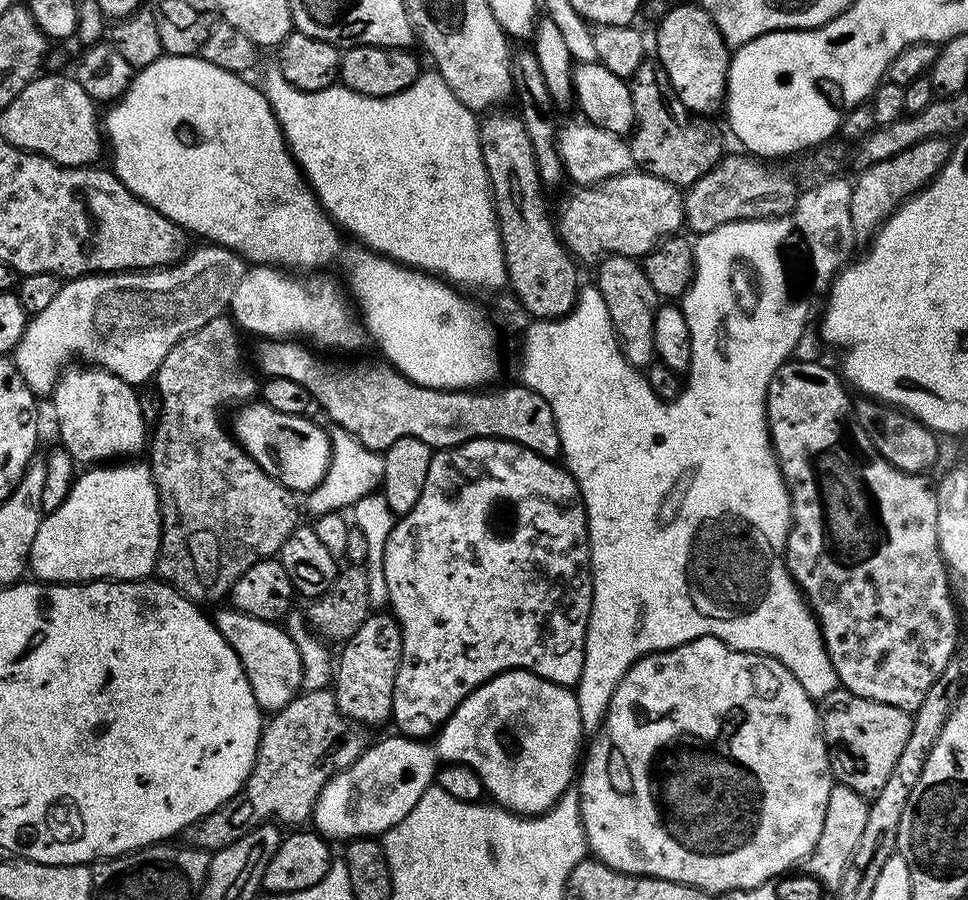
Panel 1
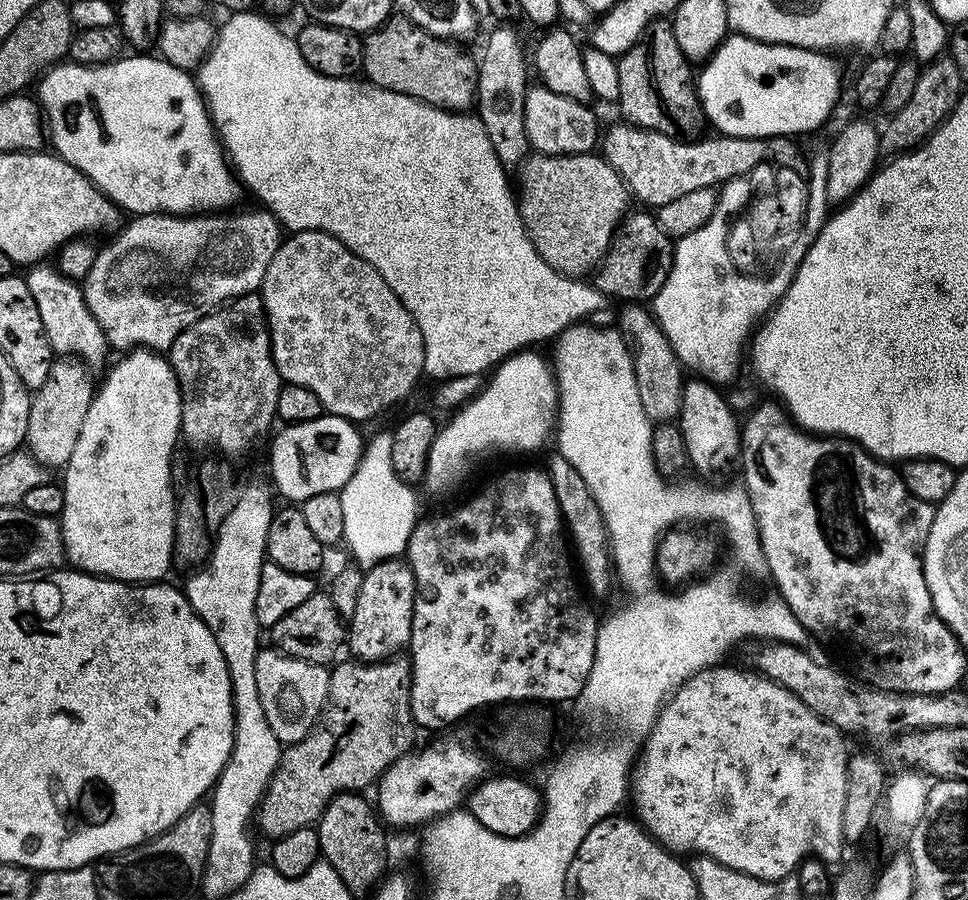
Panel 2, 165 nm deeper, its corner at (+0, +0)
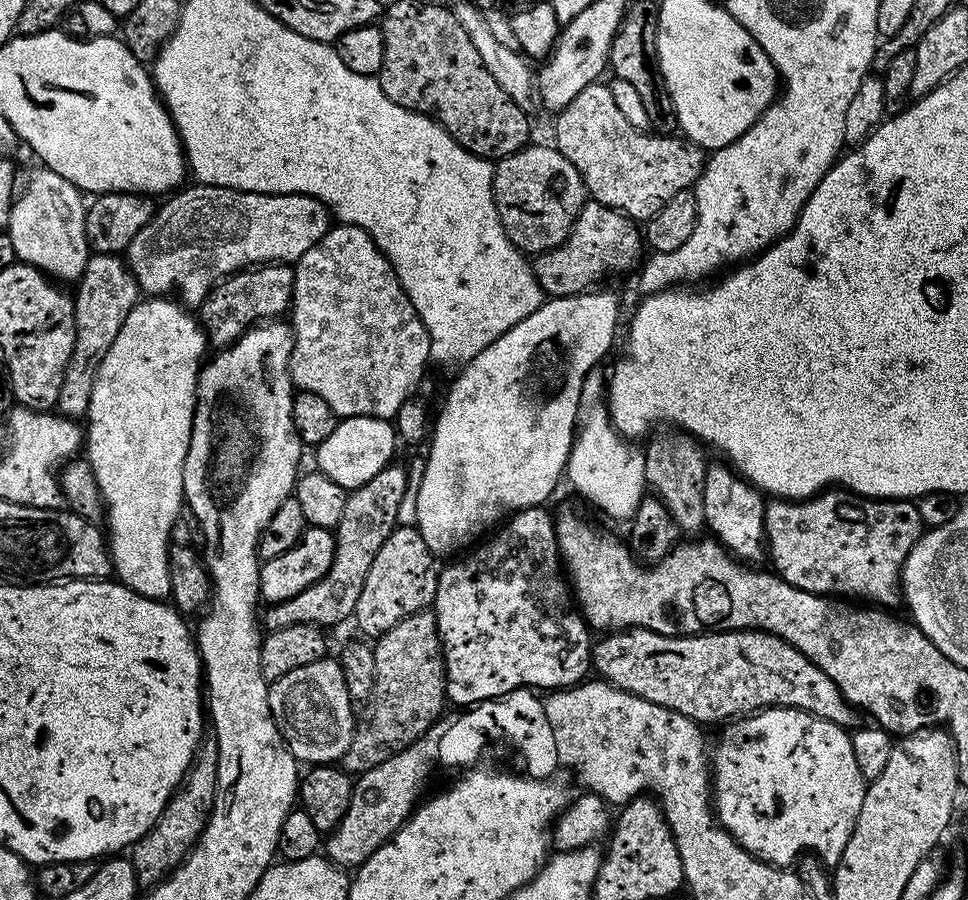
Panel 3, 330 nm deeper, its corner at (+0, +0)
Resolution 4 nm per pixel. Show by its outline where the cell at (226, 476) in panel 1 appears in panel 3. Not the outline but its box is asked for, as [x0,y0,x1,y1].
[198,264,295,350]

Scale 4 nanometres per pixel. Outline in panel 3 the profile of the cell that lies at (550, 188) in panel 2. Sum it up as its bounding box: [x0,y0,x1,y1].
[492,142,586,254]

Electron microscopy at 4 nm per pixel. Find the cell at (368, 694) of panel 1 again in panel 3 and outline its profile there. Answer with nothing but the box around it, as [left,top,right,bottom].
[354,526,438,638]

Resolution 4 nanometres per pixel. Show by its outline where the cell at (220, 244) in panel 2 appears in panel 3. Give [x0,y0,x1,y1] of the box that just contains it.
[126,182,330,310]

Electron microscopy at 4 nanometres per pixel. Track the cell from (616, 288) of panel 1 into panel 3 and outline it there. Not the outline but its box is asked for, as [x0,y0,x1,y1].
[643,430,706,533]

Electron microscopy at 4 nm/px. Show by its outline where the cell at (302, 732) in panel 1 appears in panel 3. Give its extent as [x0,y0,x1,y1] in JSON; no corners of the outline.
[342,610,446,774]

